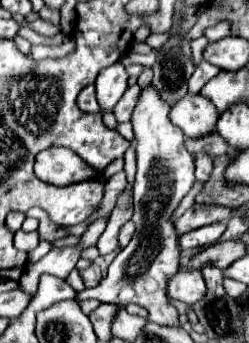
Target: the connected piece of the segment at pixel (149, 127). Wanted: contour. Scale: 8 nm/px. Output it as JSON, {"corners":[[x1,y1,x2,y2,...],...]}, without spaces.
{"corners":[[154,85,140,89,140,97,136,101,136,109,132,111,132,127,134,127,134,143,136,143,136,181,134,181,134,217,136,233,132,241,116,255,116,259,108,267,108,275,100,281,98,287,84,289,76,293,76,301,98,299,100,303,116,303,116,305,142,305,148,309,148,321,180,327,178,311,170,305,166,295,168,277,178,273,180,267,180,247,174,225,168,221,170,213,178,207,182,197,192,189,194,177,194,157,184,145,184,133,172,125,168,119,170,105,160,101,160,93,156,93]]}

